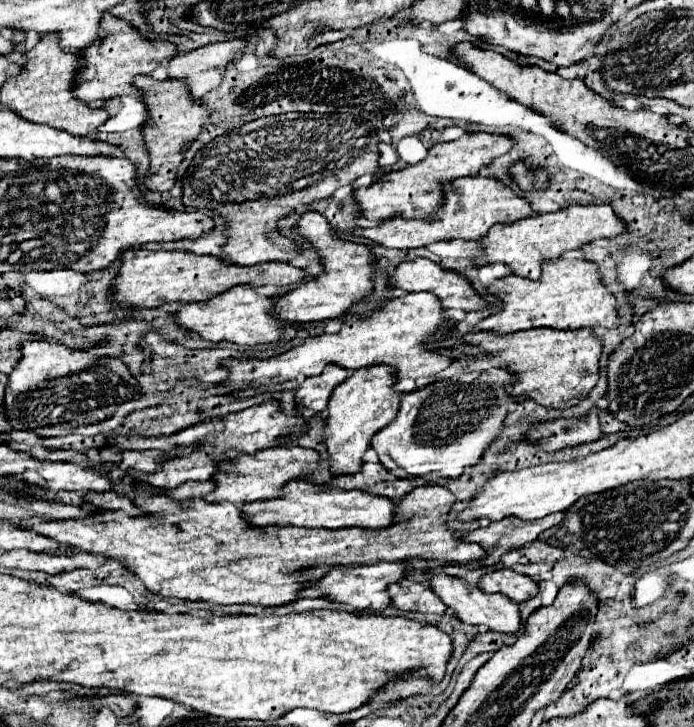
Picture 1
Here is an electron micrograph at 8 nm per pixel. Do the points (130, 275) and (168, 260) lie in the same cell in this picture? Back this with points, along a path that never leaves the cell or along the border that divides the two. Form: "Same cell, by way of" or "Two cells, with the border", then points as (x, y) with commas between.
Same cell, by way of (140, 276)

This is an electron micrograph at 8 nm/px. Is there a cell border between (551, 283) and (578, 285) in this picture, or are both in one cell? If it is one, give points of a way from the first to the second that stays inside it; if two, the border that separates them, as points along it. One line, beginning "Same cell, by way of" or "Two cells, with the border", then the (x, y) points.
Same cell, by way of (565, 288)

